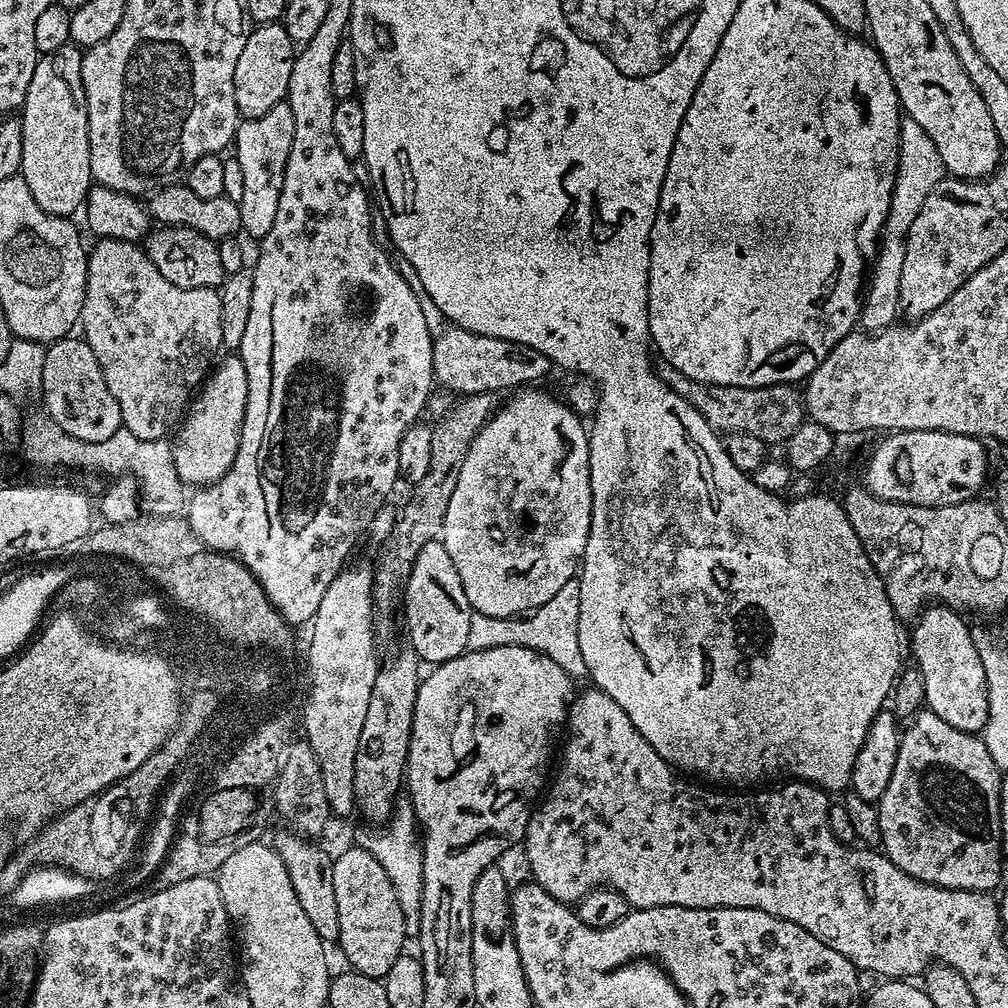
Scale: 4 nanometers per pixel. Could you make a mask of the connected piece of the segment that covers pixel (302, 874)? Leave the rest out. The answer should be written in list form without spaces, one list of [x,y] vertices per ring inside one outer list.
[[[284,830],[277,840],[274,840],[276,853],[286,862],[286,870],[294,882],[294,894],[298,894],[298,902],[306,914],[306,919],[310,921],[310,926],[314,926],[314,934],[324,941],[325,945],[332,946],[339,941],[338,934],[338,901],[334,898],[334,870],[332,869],[333,857],[327,856],[320,848],[315,848],[315,843],[309,842],[305,837],[291,831]]]

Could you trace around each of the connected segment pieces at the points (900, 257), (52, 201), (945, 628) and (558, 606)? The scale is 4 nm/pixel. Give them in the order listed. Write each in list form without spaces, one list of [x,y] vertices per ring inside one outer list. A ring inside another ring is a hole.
[[[904,116],[900,121],[898,134],[898,166],[896,181],[892,187],[890,210],[884,219],[884,231],[870,264],[870,279],[867,281],[860,306],[858,324],[863,331],[875,334],[897,323],[901,315],[900,283],[902,262],[906,258],[906,238],[910,234],[914,218],[918,218],[918,210],[922,210],[922,202],[926,202],[930,190],[934,190],[934,186],[938,186],[938,182],[945,178],[944,163],[942,157],[938,155],[938,146],[934,146],[934,138],[925,136],[922,126],[918,126],[914,118]]]
[[[65,46],[43,53],[37,59],[19,121],[22,126],[19,175],[23,176],[26,186],[30,186],[34,202],[38,202],[44,212],[75,217],[75,212],[85,207],[88,190],[94,184],[90,170],[88,111],[82,86],[82,52],[79,47]]]
[[[929,606],[916,617],[912,628],[912,656],[924,683],[927,711],[938,714],[954,730],[983,733],[988,717],[988,683],[976,636],[955,608]]]
[[[574,578],[570,582],[566,582],[566,586],[562,586],[562,590],[558,590],[558,594],[554,594],[554,598],[550,598],[550,602],[546,602],[542,606],[533,608],[527,614],[518,616],[507,616],[505,620],[502,618],[490,618],[481,612],[473,612],[470,618],[470,638],[468,639],[468,651],[477,652],[478,650],[490,650],[494,646],[522,646],[526,650],[534,650],[540,652],[546,658],[550,658],[554,662],[558,662],[558,666],[562,666],[562,670],[566,670],[566,674],[573,678],[587,677],[586,662],[582,662],[582,650],[578,646],[578,594],[580,593],[580,581]]]

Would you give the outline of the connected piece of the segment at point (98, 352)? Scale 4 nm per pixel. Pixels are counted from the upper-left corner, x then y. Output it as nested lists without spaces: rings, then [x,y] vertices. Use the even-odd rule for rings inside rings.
[[[103,238],[97,239],[95,243],[96,245],[91,245],[88,253],[88,273],[86,274],[84,301],[80,311],[79,331],[84,331],[81,332],[82,339],[90,346],[90,350],[94,350],[94,358],[98,358],[98,366],[102,366],[102,378],[106,378],[106,386],[110,386],[110,394],[114,394],[114,398],[118,401],[118,406],[122,410],[122,427],[130,430],[131,434],[140,439],[165,438],[184,419],[189,404],[192,403],[217,359],[216,351],[221,351],[222,302],[220,293],[215,288],[183,288],[166,282],[166,278],[158,274],[158,266],[150,262],[147,251],[139,243],[131,240],[105,240]]]

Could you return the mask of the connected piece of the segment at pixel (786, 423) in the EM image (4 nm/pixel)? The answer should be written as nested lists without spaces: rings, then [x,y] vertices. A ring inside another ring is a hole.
[[[661,363],[658,368],[660,377],[698,414],[706,418],[706,422],[717,433],[745,432],[754,434],[754,438],[763,440],[765,445],[783,445],[798,430],[798,426],[805,423],[806,413],[801,393],[791,384],[775,384],[774,386],[758,386],[757,388],[743,388],[742,386],[718,386],[717,384],[699,384],[686,374],[674,370],[674,366]]]

